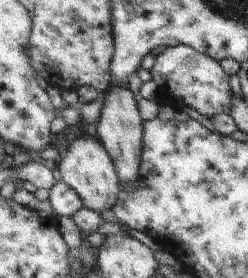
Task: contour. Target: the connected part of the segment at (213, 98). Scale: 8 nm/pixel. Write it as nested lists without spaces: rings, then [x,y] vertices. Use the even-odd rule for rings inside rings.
[[[178,45],[178,47],[168,47],[162,55],[158,55],[158,61],[154,69],[150,71],[152,79],[158,83],[160,99],[162,103],[168,103],[172,107],[182,107],[188,105],[196,109],[198,113],[210,117],[230,113],[232,109],[232,89],[228,85],[230,73],[224,71],[218,59],[190,47],[190,45]]]

